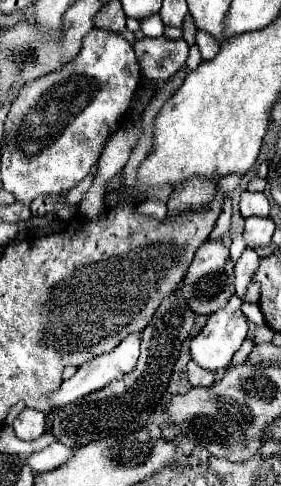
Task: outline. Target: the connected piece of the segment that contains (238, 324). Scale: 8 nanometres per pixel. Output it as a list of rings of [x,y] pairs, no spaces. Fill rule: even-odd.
[[[234,294],[230,298],[230,302],[226,304],[226,308],[220,310],[220,312],[212,312],[208,316],[208,322],[200,330],[200,334],[190,340],[190,358],[198,366],[202,366],[206,370],[212,370],[212,372],[228,368],[234,352],[240,348],[240,344],[248,336],[248,322],[246,322],[246,318],[244,318],[244,314],[240,310],[240,304],[243,304],[243,300]]]

